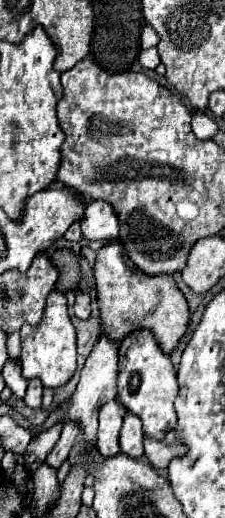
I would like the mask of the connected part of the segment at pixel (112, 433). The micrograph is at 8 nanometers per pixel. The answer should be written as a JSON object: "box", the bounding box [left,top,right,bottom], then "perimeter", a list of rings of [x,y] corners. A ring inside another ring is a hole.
{"box":[97,401,125,457],"perimeter":[[[109,401],[107,405],[101,407],[99,411],[99,431],[97,431],[97,445],[99,453],[105,457],[117,455],[121,451],[119,447],[119,431],[121,431],[121,421],[125,417],[125,407],[119,401]]]}

